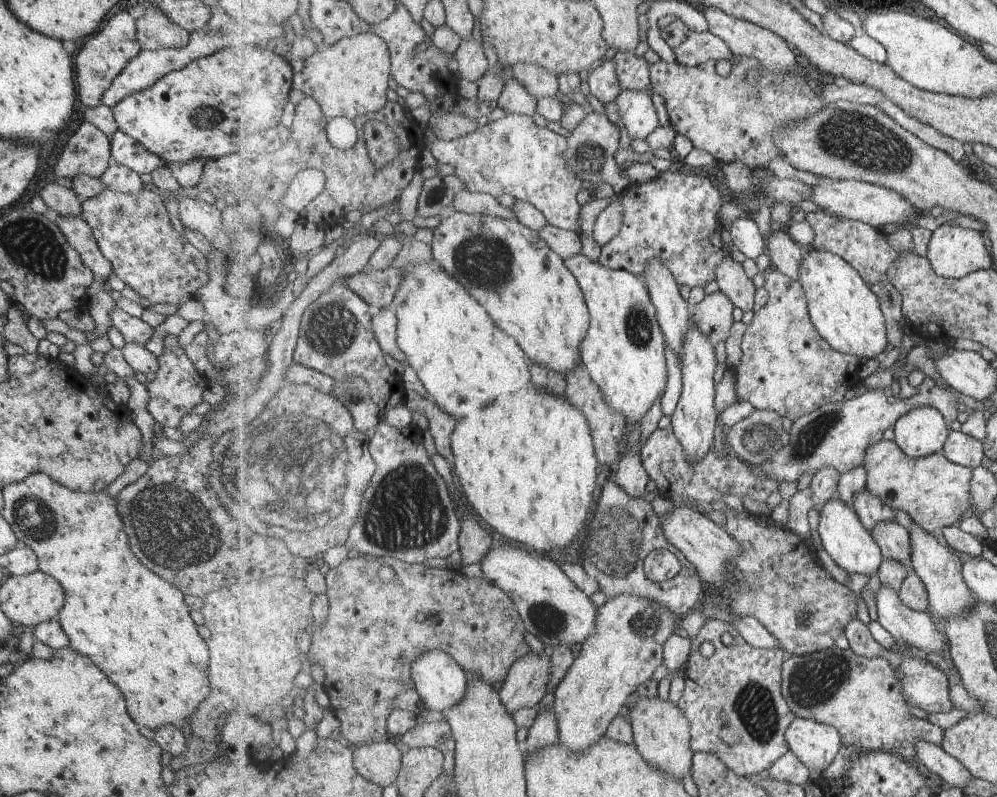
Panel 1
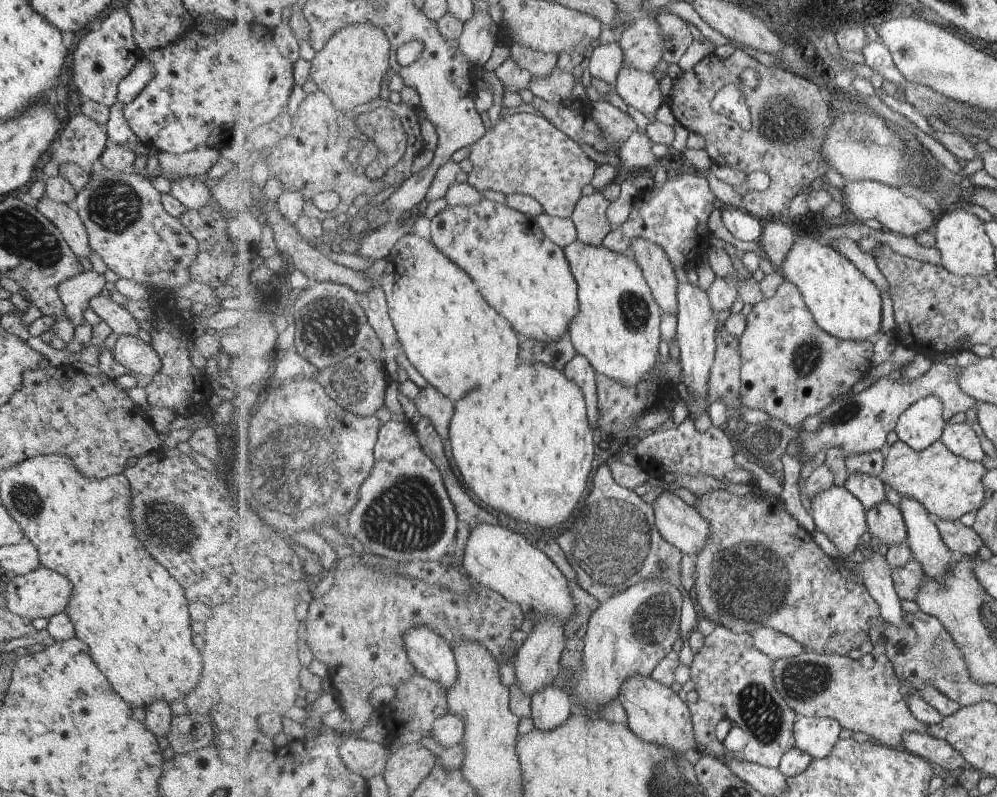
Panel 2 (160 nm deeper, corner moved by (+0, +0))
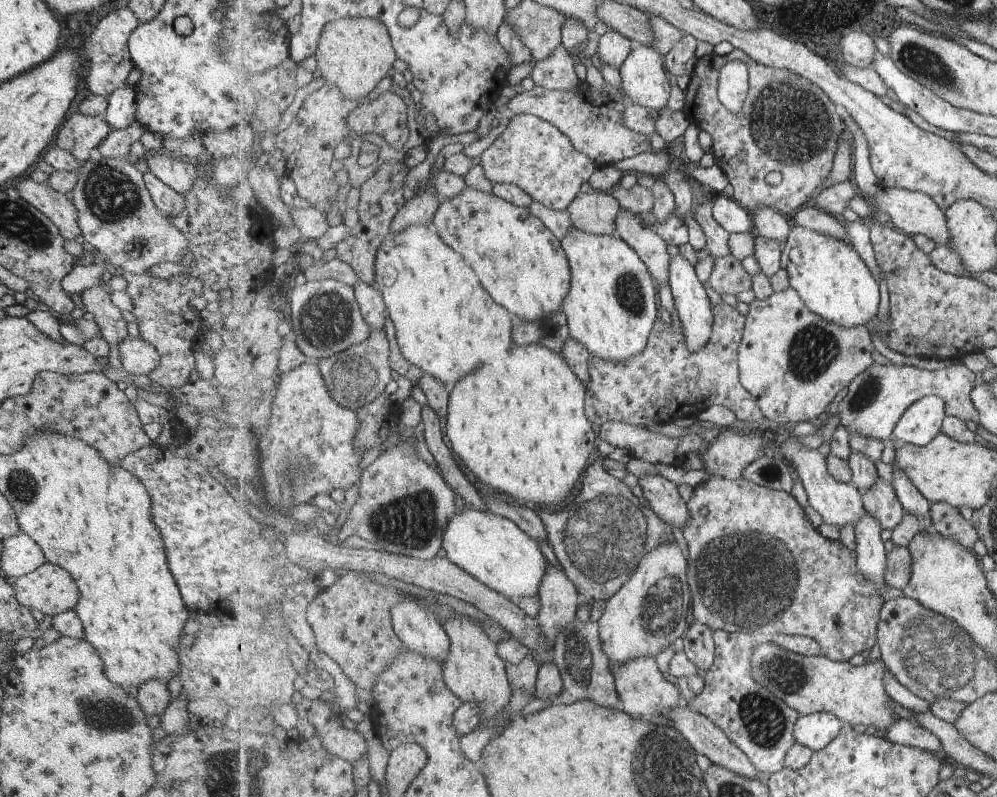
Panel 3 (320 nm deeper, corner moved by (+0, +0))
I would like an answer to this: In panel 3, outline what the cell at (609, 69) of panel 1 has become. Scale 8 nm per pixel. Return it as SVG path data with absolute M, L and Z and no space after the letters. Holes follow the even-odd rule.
M611 28L598 40L597 54L601 61L620 69L635 45L633 40Z

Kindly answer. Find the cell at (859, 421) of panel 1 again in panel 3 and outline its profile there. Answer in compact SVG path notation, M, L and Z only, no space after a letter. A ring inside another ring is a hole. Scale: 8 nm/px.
M874 362L862 372L848 387L848 393L837 408L840 424L853 433L881 439L883 442L894 438L894 430L903 415L919 399L937 395L946 402L946 414L961 417L965 422L980 422L980 412L972 399L978 375L965 363L951 365L942 370L920 370L913 366L899 364L881 364Z

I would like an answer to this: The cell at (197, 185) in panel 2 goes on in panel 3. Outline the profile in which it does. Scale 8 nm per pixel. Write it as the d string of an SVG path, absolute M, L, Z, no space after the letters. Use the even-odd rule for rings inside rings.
M165 151L157 152L146 160L148 170L176 193L192 187L198 168L183 158L170 156Z

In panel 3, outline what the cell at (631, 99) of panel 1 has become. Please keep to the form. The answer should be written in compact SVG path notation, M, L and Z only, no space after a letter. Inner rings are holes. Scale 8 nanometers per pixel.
M635 45L620 68L621 86L633 103L661 111L671 98L665 56L653 46Z

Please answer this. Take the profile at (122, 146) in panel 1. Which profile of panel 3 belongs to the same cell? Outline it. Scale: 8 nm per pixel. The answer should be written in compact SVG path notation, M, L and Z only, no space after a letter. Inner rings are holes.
M128 85L115 89L107 101L103 116L111 130L122 129L134 121L135 99L134 89Z

